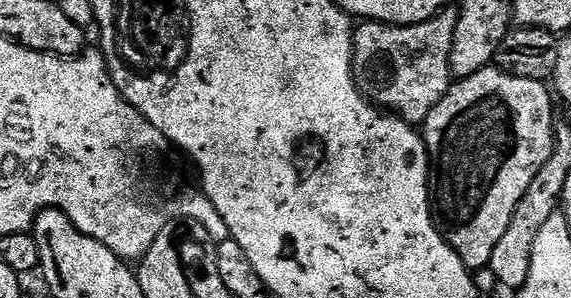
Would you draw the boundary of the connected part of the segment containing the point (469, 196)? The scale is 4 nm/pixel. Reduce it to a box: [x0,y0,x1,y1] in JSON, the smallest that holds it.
[424,66,555,269]

